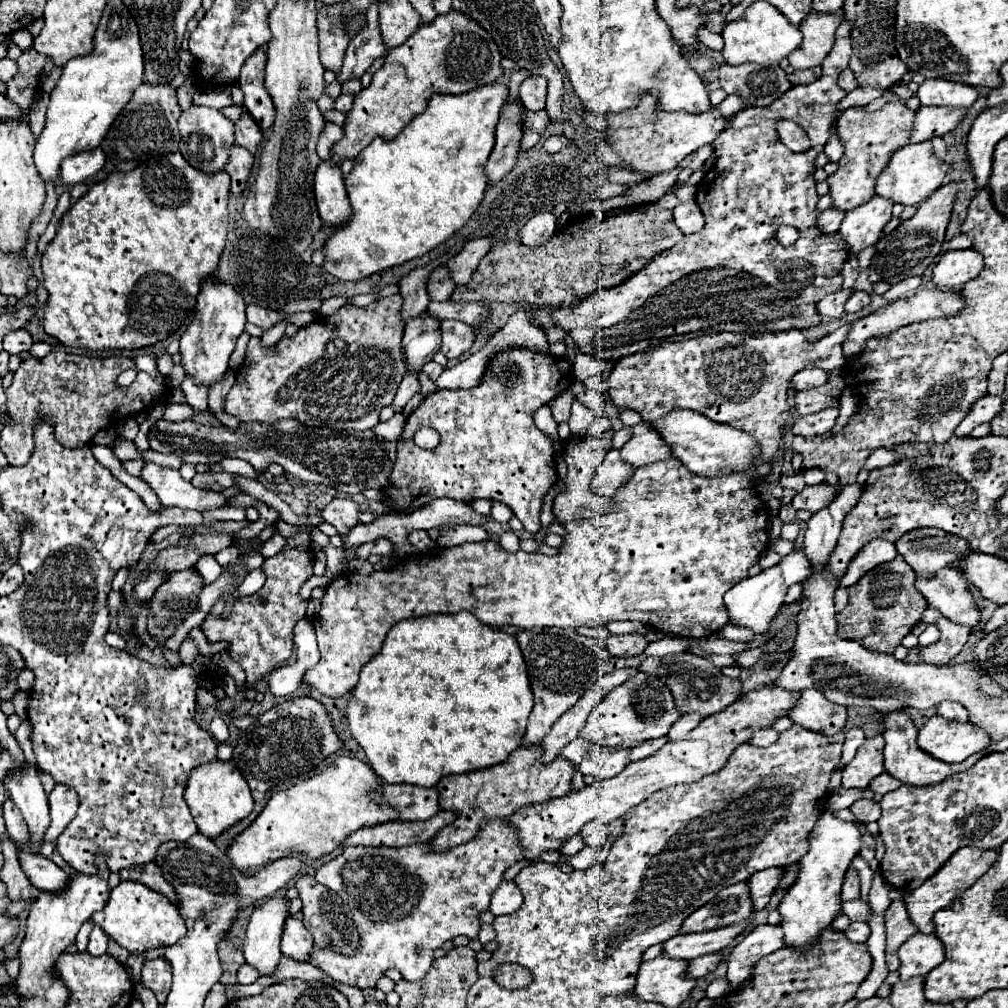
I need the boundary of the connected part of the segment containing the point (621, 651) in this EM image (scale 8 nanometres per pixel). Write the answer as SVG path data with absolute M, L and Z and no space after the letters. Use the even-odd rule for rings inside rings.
M610 635L606 639L606 647L614 657L634 657L644 651L648 645L644 635Z

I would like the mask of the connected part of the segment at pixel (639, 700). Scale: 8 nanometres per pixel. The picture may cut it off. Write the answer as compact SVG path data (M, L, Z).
M638 673L638 675L630 677L626 683L608 691L598 701L598 705L588 713L588 721L580 729L578 737L590 739L596 745L630 749L640 741L666 737L672 723L678 721L680 717L682 717L682 713L678 711L670 689L666 689L666 685L660 683L656 677Z

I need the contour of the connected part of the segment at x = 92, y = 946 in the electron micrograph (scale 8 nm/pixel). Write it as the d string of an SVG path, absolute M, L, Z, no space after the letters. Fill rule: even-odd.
M94 927L90 933L90 941L88 941L88 951L92 955L104 955L108 947L108 937L100 927Z

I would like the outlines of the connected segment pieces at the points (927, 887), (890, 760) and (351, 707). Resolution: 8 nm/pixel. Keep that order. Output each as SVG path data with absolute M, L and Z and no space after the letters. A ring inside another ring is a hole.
M962 847L958 849L948 861L946 865L942 865L932 877L928 877L918 889L914 889L912 893L908 893L904 897L910 921L918 927L920 933L932 933L934 931L934 923L932 923L932 915L946 907L954 897L962 895L982 873L986 873L986 869L996 861L998 853L996 851L982 851L982 849L970 849L970 847Z
M892 711L892 713L888 713L884 717L884 723L886 723L886 731L882 733L884 739L886 739L886 745L884 745L884 767L894 779L898 779L904 785L936 785L938 781L946 779L948 775L954 775L958 771L970 769L984 755L984 751L982 753L974 753L972 757L968 757L966 761L962 761L958 765L946 765L944 761L938 761L938 759L930 757L928 753L924 753L922 749L918 749L918 745L916 745L916 731L918 729L914 727L914 723L910 721L910 717L906 713Z
M460 611L460 613L454 613L454 615L450 615L450 613L422 615L422 617L404 619L404 621L396 623L388 631L382 649L374 655L374 659L370 659L364 665L364 669L360 673L360 681L358 681L356 689L352 691L352 699L348 703L346 717L348 717L352 737L360 743L360 747L364 749L374 773L382 781L434 787L440 777L472 773L472 771L486 769L486 767L492 767L492 765L498 765L498 763L506 761L506 757L522 745L522 737L524 737L524 731L526 731L526 723L528 723L532 705L534 705L534 701L532 701L532 691L530 691L530 683L528 683L528 673L526 673L526 665L524 665L524 659L522 659L516 637L508 635L500 629L488 627L486 623L478 621L470 611Z

